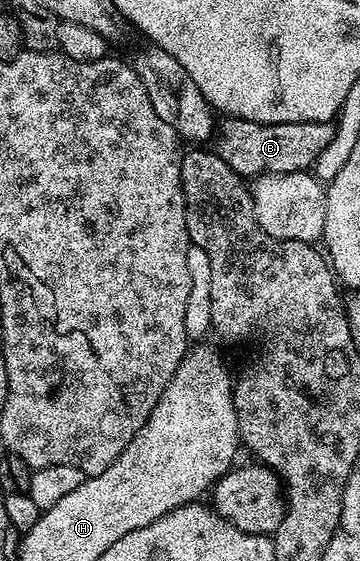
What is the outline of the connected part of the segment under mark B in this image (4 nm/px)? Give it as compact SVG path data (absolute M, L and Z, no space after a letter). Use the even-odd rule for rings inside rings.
M226 117L217 124L212 150L224 161L228 161L228 165L232 165L236 174L243 177L296 173L315 166L320 153L324 152L328 143L332 141L334 131L333 122L257 123Z

